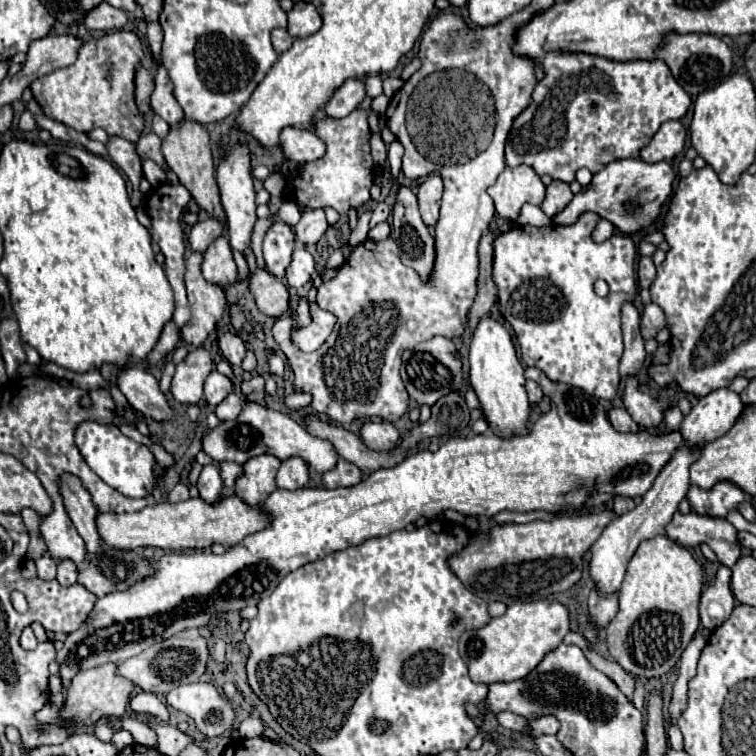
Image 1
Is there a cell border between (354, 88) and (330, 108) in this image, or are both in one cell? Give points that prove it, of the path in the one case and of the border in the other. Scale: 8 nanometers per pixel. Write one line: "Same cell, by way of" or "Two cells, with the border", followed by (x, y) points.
Same cell, by way of (333, 104)

